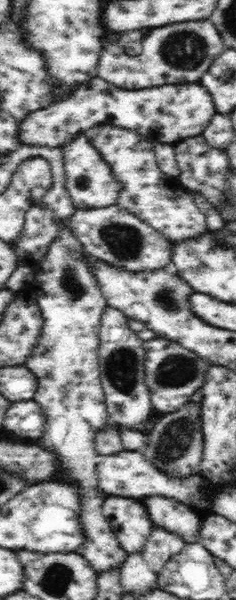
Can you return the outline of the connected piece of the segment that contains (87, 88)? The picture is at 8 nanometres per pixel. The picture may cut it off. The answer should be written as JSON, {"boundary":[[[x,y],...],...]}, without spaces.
{"boundary":[[[95,76],[79,84],[65,99],[29,113],[21,121],[19,135],[20,141],[30,147],[57,148],[69,145],[93,126],[111,124],[131,129],[154,142],[176,144],[203,133],[215,114],[212,95],[200,83],[167,84],[131,91],[115,87]]]}

